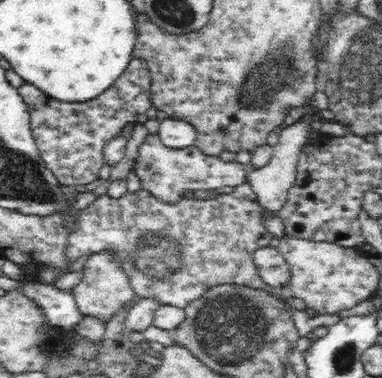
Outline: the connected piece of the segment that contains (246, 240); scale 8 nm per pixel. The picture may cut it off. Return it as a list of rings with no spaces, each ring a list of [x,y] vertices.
[[[248,180],[234,187],[232,194],[221,194],[208,200],[182,196],[172,203],[164,202],[142,188],[138,192],[127,192],[120,198],[106,194],[78,212],[66,240],[64,255],[68,262],[74,262],[80,256],[110,251],[126,273],[137,296],[140,299],[154,299],[162,305],[184,308],[216,284],[243,284],[250,288],[268,290],[287,307],[288,298],[282,297],[279,288],[269,286],[262,280],[252,258],[255,250],[268,246],[272,240],[273,235],[268,230],[266,219],[267,210],[257,201],[257,194]]]

